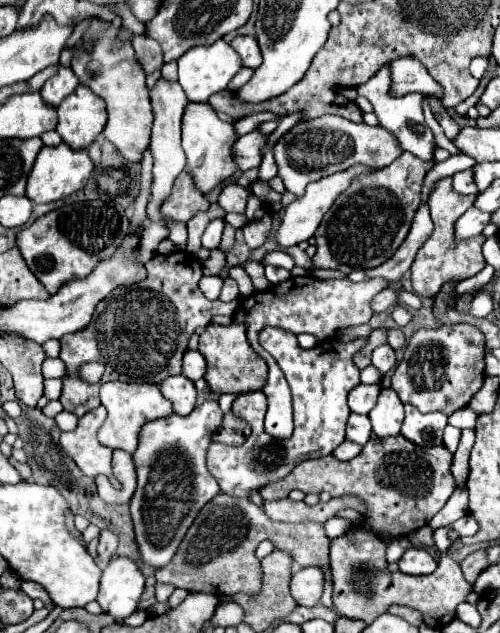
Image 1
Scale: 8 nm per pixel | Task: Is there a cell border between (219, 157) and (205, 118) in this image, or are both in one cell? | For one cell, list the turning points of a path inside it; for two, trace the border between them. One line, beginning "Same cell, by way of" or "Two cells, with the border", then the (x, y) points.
Same cell, by way of (206, 139)

